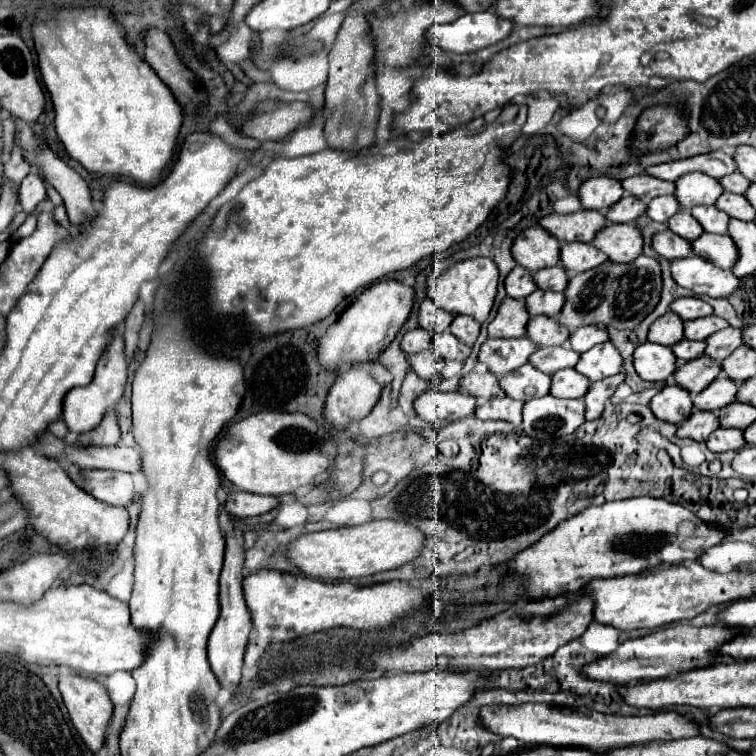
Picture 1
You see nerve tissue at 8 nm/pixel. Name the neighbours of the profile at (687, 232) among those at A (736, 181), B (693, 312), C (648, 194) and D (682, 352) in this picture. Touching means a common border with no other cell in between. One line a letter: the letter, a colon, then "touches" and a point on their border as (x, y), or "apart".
A: apart
B: apart
C: apart
D: apart

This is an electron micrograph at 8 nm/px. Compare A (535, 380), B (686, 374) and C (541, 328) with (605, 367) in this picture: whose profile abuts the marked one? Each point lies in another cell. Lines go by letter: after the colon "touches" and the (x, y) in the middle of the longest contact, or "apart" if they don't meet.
A: apart
B: apart
C: apart

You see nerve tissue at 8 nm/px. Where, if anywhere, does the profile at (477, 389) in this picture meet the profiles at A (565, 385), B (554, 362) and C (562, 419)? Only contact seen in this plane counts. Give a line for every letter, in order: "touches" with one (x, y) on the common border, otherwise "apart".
A: apart
B: apart
C: apart

